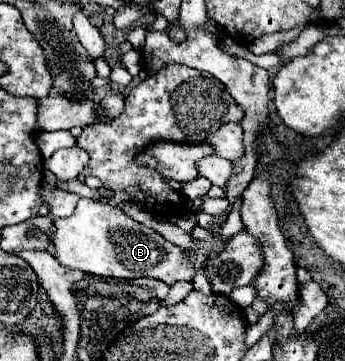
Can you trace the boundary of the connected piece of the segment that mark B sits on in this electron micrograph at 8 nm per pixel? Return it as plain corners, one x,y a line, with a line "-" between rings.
81,198
73,216
55,220
55,258
73,270
81,270
95,276
113,278
139,278
153,276
173,286
179,280
191,280
195,276
193,260
185,250
167,242
155,230
125,216
121,208
113,208
103,202
91,202

